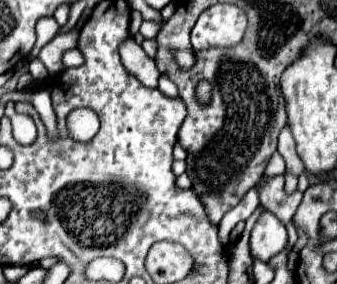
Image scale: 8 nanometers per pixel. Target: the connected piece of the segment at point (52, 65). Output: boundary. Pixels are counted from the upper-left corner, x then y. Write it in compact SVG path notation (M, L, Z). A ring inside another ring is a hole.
M73 28L73 30L67 32L67 34L55 36L47 46L41 48L41 52L39 52L37 58L45 64L45 68L47 68L51 74L61 74L61 72L65 70L61 58L63 58L63 54L65 54L67 50L71 50L71 48L77 46L77 36L79 36L79 32L77 32L77 28Z

